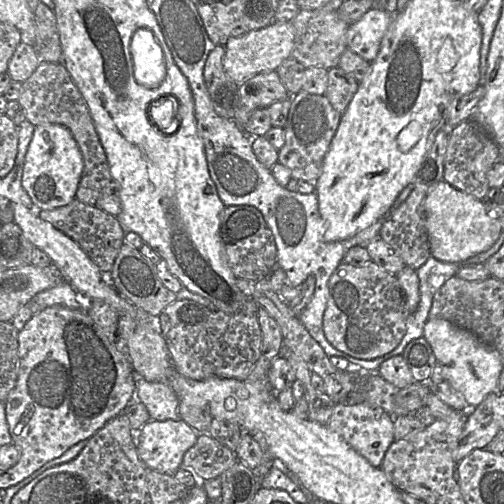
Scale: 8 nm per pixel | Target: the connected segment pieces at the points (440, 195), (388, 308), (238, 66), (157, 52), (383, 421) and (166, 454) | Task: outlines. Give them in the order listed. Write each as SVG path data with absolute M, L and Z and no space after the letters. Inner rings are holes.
M442 180L433 184L425 198L425 228L430 253L435 259L457 263L487 251L499 238L502 227L482 200L462 192Z
M373 260L362 267L341 263L328 281L323 332L328 342L354 358L371 360L394 350L407 331L404 291L395 275Z
M273 21L269 25L237 37L230 37L225 44L223 67L227 76L238 84L263 72L276 71L291 56L294 47L292 22Z
M137 29L131 40L131 57L136 81L149 88L159 86L166 77L166 64L162 48L153 32Z
M337 403L328 421L327 427L343 438L357 453L372 466L379 468L384 455L394 439L394 417L379 407L368 404Z
M181 419L148 421L140 429L136 443L138 456L150 469L174 474L184 454L196 443L198 433Z

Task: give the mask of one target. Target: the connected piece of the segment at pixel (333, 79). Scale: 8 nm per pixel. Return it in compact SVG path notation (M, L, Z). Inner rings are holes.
M341 68L328 69L328 84L325 95L332 107L342 114L356 93L359 82Z

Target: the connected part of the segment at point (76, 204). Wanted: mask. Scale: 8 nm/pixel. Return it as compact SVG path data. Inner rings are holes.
M76 198L68 205L40 211L39 217L74 240L103 274L108 275L111 272L115 259L125 243L126 234L117 217L96 205L88 205Z

